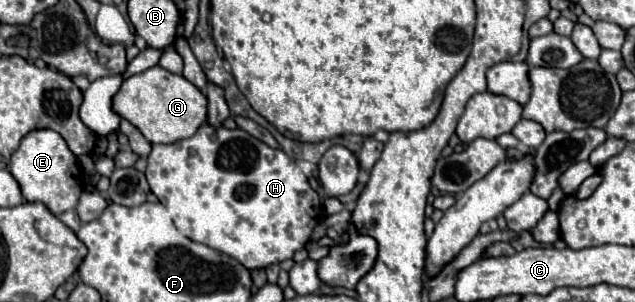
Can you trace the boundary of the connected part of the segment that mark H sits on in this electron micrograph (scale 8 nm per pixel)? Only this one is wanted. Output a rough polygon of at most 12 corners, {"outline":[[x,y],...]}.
{"outline":[[203,123],[145,177],[185,237],[263,269],[321,213],[285,151]]}

